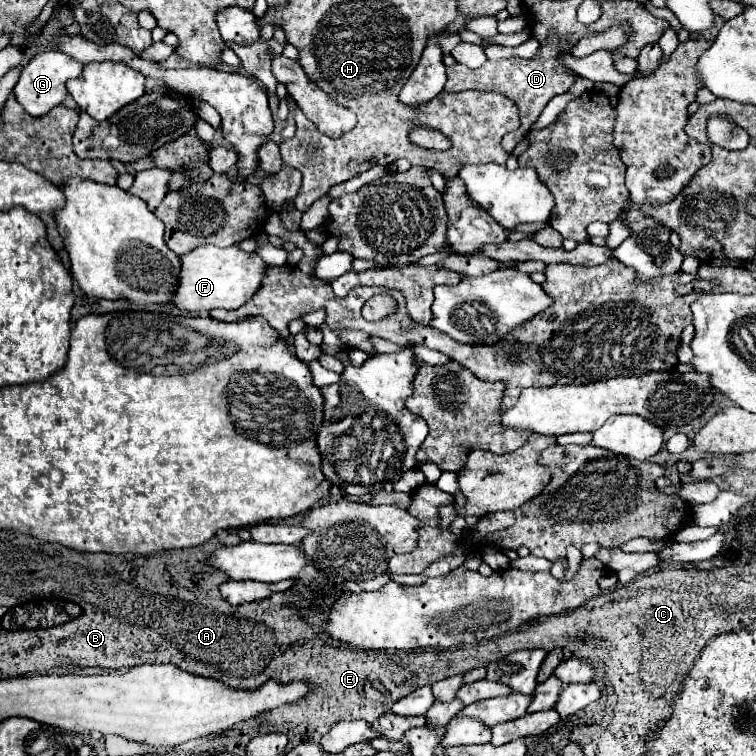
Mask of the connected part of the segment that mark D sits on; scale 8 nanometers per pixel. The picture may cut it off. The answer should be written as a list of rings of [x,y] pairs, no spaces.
[[[551,33],[541,44],[539,55],[533,59],[519,59],[519,57],[509,57],[509,59],[499,59],[499,61],[485,61],[485,65],[477,67],[477,69],[469,69],[461,63],[447,67],[447,83],[445,83],[445,91],[463,91],[463,89],[481,89],[481,91],[501,91],[505,93],[509,99],[515,101],[515,105],[519,107],[519,117],[521,117],[521,127],[509,135],[503,137],[503,149],[507,153],[513,153],[515,145],[527,135],[529,127],[537,121],[539,113],[543,111],[543,107],[559,93],[565,93],[577,79],[577,73],[559,65],[557,63],[557,55],[560,55],[559,39],[555,37],[555,33]]]

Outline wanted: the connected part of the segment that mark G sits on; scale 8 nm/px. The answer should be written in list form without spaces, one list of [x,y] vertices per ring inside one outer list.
[[[61,51],[37,53],[27,63],[27,67],[23,67],[23,71],[21,71],[21,77],[13,89],[15,99],[25,109],[25,113],[29,113],[33,117],[41,117],[41,115],[49,113],[55,105],[61,105],[61,101],[67,97],[65,81],[71,77],[79,77],[81,71],[83,71],[83,65],[79,61],[75,61],[73,57],[61,53]]]

